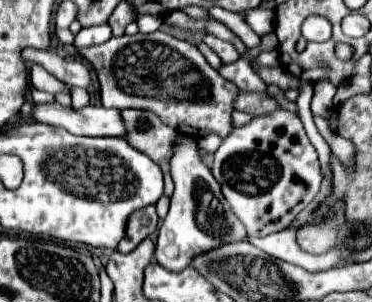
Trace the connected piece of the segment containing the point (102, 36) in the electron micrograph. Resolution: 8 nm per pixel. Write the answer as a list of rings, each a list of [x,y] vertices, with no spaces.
[[[98,24],[98,26],[90,26],[90,28],[82,28],[78,34],[76,34],[76,40],[74,40],[74,46],[80,48],[80,46],[92,46],[92,44],[102,44],[106,40],[110,40],[112,36],[112,28],[108,24]]]

